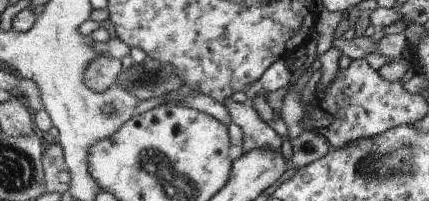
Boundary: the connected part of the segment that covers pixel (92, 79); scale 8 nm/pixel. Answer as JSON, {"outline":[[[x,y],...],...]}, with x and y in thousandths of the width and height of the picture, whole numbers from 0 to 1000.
{"outline":[[[245,264],[219,274],[217,308],[207,308],[207,328],[198,328],[191,403],[207,448],[235,463],[268,413],[273,368],[289,318],[289,303]]]}

